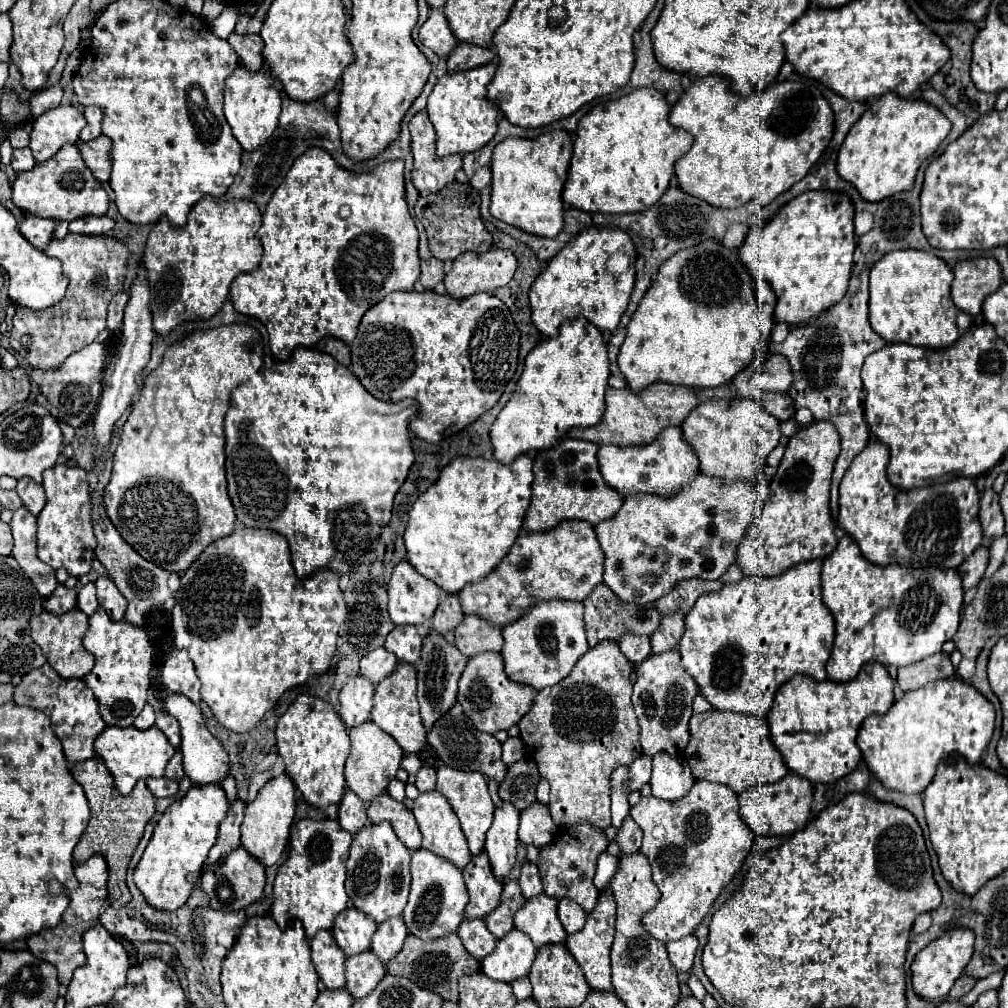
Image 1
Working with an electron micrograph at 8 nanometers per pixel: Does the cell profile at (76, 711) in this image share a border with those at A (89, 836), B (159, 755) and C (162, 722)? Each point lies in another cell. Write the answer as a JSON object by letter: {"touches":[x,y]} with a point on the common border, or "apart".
{"A":{"touches":[82,761]},"B":{"touches":[95,740]},"C":"apart"}

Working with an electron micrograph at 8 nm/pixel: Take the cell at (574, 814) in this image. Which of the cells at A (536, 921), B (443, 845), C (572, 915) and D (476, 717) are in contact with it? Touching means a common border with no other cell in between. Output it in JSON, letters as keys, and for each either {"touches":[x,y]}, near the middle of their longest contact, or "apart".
{"A":"apart","B":"apart","C":"apart","D":{"touches":[530,709]}}

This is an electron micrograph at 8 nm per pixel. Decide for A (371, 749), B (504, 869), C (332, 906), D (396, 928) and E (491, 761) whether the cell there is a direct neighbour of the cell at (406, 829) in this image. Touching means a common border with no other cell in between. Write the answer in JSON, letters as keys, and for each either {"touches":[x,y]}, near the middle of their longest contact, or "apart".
{"A":{"touches":[377,796]},"B":"apart","C":"apart","D":"apart","E":"apart"}

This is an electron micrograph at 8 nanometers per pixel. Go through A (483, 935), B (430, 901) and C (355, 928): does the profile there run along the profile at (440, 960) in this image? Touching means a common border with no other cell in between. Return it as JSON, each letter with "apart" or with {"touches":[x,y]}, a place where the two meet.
{"A":{"touches":[466,949]},"B":{"touches":[431,939]},"C":"apart"}

